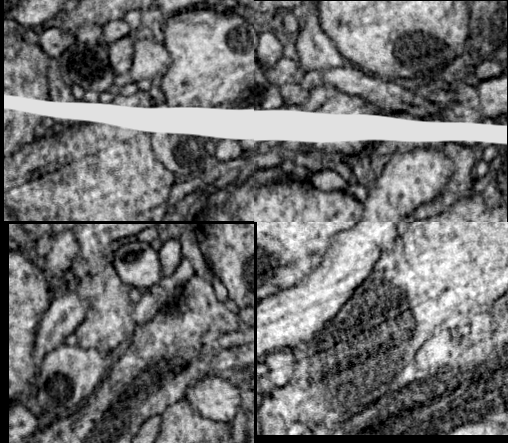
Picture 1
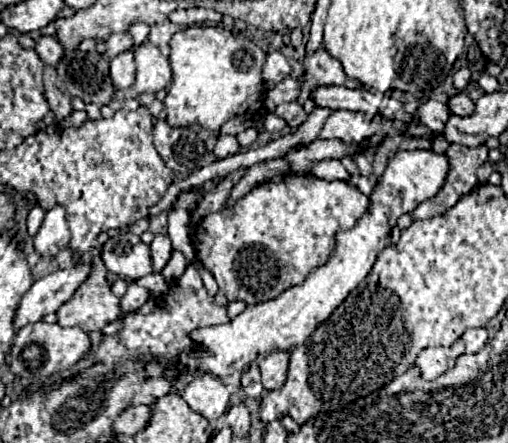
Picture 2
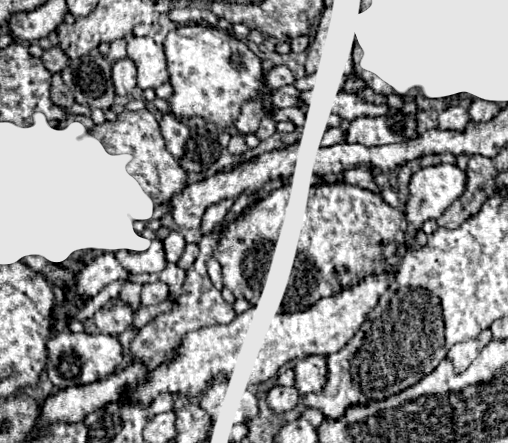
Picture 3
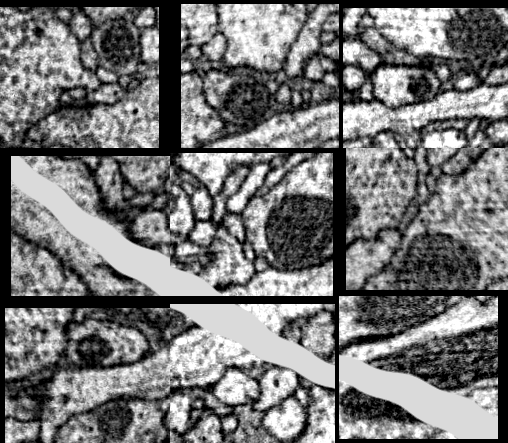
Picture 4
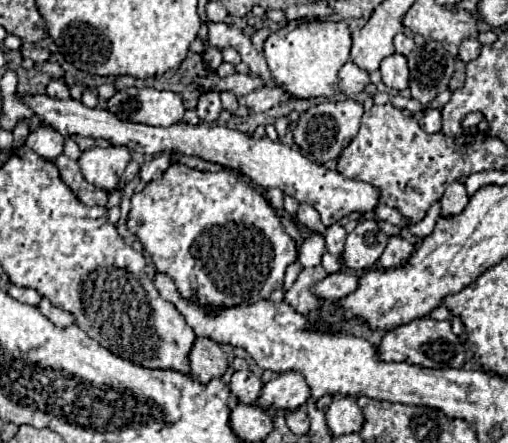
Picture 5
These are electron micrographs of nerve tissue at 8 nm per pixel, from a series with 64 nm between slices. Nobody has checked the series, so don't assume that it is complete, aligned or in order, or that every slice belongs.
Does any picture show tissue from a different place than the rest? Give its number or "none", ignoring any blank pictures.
none

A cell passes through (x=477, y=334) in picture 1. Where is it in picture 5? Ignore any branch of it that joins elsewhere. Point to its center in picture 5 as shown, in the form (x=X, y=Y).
(x=28, y=295)

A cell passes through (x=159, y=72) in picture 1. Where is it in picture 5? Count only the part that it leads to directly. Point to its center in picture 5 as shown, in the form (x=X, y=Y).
(x=375, y=43)

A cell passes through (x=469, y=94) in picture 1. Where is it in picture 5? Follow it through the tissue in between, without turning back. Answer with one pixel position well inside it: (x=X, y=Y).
(x=58, y=89)

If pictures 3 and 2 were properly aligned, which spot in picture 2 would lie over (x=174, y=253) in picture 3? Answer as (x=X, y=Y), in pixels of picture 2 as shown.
(x=164, y=258)

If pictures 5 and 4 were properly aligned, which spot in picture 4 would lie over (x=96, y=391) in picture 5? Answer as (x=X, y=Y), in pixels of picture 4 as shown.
(x=441, y=350)

